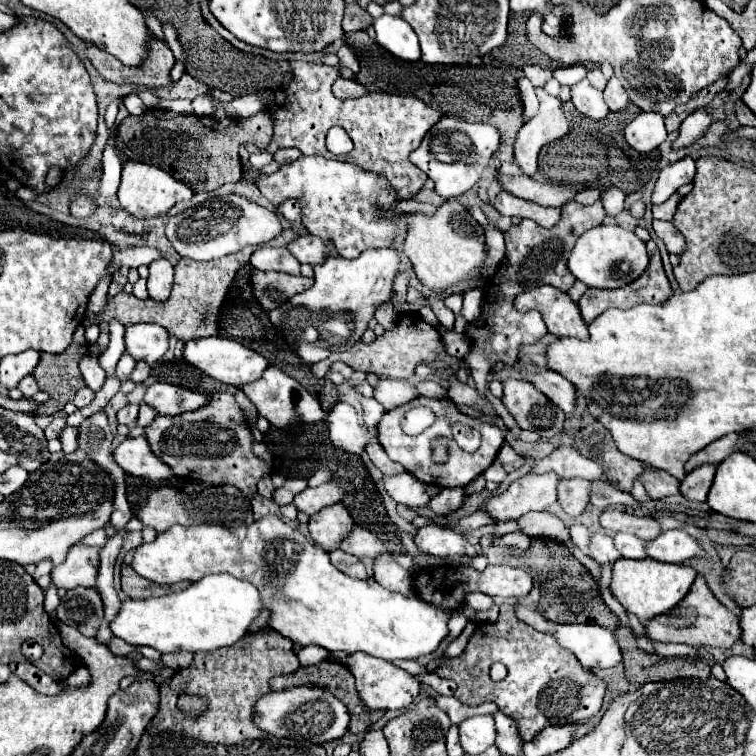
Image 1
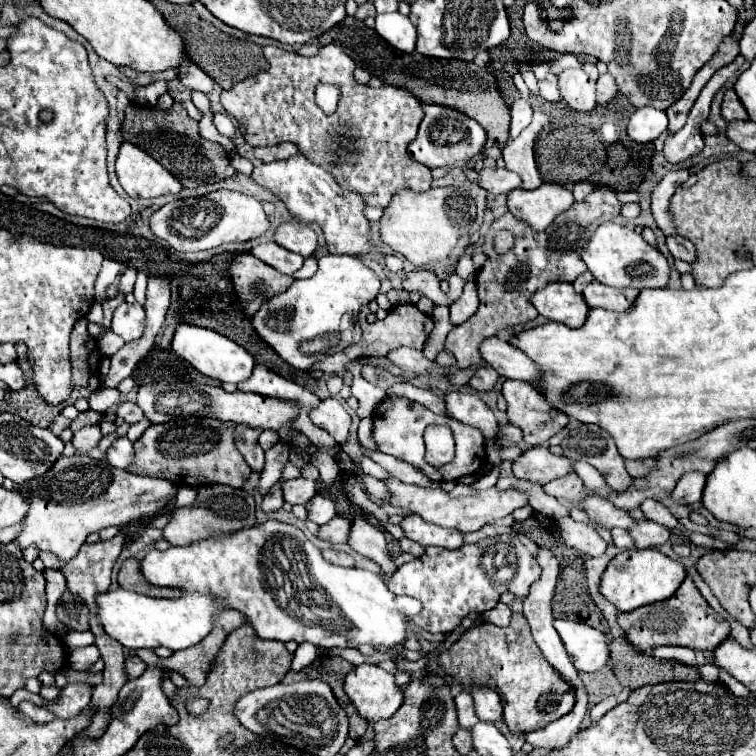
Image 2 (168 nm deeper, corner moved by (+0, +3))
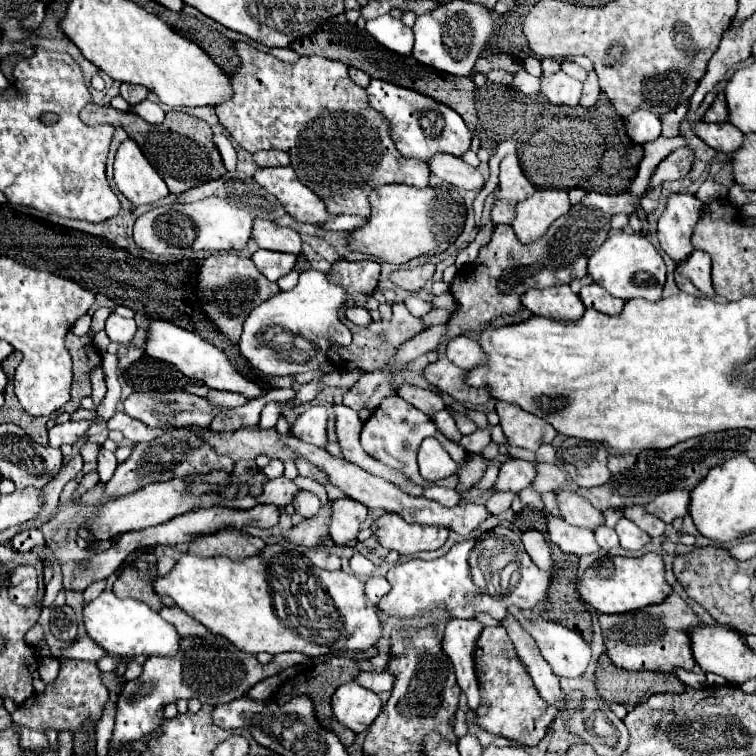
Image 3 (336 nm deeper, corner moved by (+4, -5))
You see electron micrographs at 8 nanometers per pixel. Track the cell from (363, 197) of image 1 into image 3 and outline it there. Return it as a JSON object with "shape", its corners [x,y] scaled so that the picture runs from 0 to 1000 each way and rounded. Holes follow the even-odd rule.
{"shape":[[[340,222],[335,230],[337,241],[343,241],[353,254],[369,262],[377,278],[396,294],[425,296],[438,291],[440,286],[433,280],[430,270],[419,257],[414,257],[406,246],[401,246],[388,222]]]}

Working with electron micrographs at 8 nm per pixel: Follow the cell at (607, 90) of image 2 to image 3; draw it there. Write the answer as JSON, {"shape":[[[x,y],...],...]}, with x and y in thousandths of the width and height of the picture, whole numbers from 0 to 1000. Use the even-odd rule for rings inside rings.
{"shape":[[[779,95],[776,98],[776,106],[771,108],[771,122],[769,122],[769,140],[774,143],[782,143],[787,135],[790,135],[790,127],[792,127],[792,111],[790,111],[790,101],[787,95]]]}

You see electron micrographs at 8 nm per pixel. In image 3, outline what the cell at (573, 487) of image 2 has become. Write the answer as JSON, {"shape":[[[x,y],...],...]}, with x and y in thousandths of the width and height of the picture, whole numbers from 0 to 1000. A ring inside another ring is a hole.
{"shape":[[[710,614],[710,630],[705,643],[713,653],[737,651],[745,646],[747,635],[750,635],[750,627],[737,614]]]}

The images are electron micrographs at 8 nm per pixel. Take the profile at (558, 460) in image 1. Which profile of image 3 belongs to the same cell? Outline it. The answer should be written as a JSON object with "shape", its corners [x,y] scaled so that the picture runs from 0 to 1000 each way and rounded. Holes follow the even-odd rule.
{"shape":[[[668,608],[660,619],[660,630],[655,638],[655,648],[660,651],[689,651],[694,643],[700,643],[708,635],[710,619],[705,611],[694,611],[694,608]]]}

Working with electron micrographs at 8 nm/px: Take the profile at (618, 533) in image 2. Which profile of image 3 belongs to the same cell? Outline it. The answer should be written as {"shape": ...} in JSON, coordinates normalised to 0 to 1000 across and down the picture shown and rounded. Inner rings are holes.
{"shape":[[[792,696],[792,698],[787,701],[787,712],[790,712],[792,722],[800,725],[800,728],[806,728],[806,725],[816,725],[816,722],[819,722],[819,714],[816,714],[816,706],[813,706],[811,698]]]}

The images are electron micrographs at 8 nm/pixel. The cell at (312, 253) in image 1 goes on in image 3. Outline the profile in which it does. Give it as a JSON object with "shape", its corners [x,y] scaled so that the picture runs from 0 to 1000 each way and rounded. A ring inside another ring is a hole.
{"shape":[[[337,288],[332,315],[340,320],[343,328],[366,331],[366,333],[385,333],[390,339],[398,333],[398,325],[401,325],[401,317],[390,304],[366,299],[364,294],[348,291],[348,288]]]}

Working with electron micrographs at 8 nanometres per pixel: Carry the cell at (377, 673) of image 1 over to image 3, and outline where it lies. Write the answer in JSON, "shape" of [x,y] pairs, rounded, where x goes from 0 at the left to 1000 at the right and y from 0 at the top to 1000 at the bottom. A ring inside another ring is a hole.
{"shape":[[[472,902],[448,907],[438,923],[438,934],[448,958],[464,963],[470,971],[485,966],[504,942],[501,921]]]}

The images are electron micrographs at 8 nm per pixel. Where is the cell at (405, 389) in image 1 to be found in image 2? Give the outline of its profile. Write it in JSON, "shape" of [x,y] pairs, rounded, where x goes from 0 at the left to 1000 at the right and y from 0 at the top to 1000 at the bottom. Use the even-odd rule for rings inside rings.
{"shape":[[[470,476],[458,484],[458,491],[467,496],[467,508],[464,508],[464,519],[467,524],[475,529],[475,553],[488,550],[488,545],[493,545],[499,540],[499,534],[504,534],[512,526],[512,519],[491,505],[485,505],[478,497],[480,481],[476,476]]]}

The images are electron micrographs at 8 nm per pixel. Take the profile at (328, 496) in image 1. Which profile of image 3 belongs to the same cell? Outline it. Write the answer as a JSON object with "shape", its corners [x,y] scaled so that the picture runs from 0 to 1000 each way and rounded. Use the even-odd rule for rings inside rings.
{"shape":[[[369,630],[369,632],[361,632],[361,635],[353,635],[348,651],[340,656],[340,664],[343,667],[361,667],[361,669],[369,669],[369,672],[377,672],[380,667],[385,667],[388,656],[393,653],[393,643],[388,635],[377,632],[377,630]]]}

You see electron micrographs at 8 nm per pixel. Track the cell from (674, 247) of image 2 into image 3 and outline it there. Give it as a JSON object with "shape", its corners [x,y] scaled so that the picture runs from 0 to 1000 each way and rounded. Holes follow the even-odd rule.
{"shape":[[[919,331],[906,349],[898,349],[896,357],[909,365],[930,389],[946,392],[943,376],[940,376],[940,339],[930,331]]]}

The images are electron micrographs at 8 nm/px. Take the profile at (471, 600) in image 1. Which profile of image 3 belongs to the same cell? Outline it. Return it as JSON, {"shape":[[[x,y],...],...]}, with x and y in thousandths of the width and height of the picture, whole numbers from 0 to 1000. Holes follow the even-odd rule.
{"shape":[[[675,802],[671,812],[689,823],[694,833],[708,844],[716,868],[726,876],[737,894],[763,897],[774,889],[782,870],[782,857],[763,836],[726,820],[702,825],[702,820],[697,820],[683,802]]]}

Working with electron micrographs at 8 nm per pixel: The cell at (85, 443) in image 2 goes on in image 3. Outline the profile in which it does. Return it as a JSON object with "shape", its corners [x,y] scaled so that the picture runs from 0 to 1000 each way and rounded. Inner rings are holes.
{"shape":[[[112,585],[112,590],[107,593],[107,603],[110,603],[110,627],[118,627],[118,624],[126,624],[128,619],[128,598],[131,598],[131,590],[128,587],[120,587],[120,585]]]}

